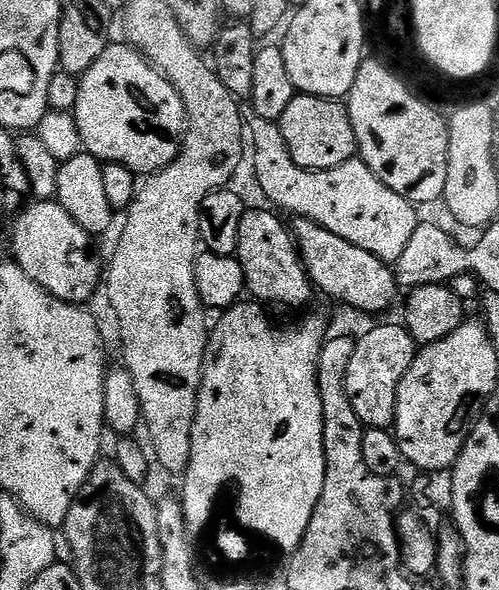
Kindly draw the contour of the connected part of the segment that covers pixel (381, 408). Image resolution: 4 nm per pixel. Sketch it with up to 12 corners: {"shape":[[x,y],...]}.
{"shape":[[404,323],[357,340],[347,398],[365,428],[394,427],[419,345]]}

